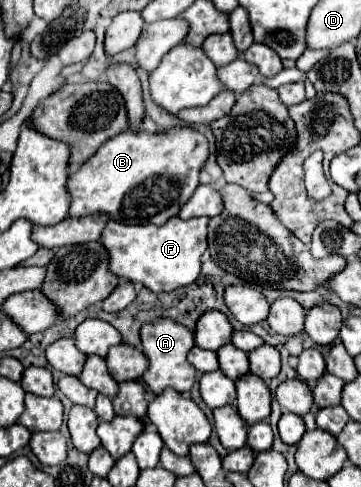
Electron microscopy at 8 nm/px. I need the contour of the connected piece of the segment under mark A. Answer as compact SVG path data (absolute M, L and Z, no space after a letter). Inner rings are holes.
M160 317L152 323L146 323L140 329L140 341L142 341L144 355L150 359L150 367L144 373L144 381L154 393L162 393L166 387L172 387L178 393L186 393L192 389L196 381L196 369L186 361L186 355L194 347L194 333L188 327L168 317Z

